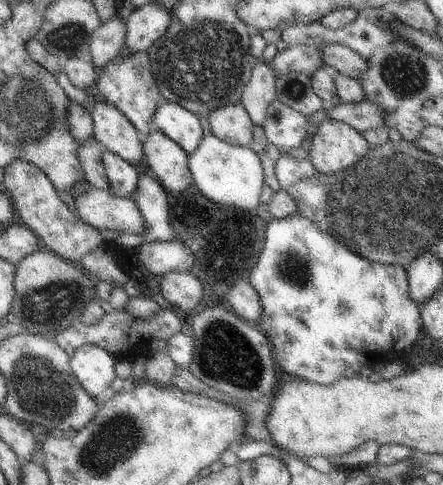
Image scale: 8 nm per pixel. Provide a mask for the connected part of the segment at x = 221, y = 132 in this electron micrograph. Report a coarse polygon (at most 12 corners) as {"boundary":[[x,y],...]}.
{"boundary":[[241,102],[216,109],[211,133],[248,146],[255,125]]}

